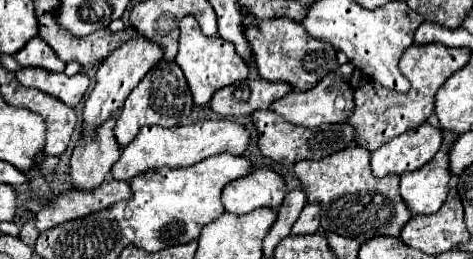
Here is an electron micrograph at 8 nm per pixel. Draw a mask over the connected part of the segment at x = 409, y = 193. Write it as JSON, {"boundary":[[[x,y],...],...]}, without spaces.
{"boundary":[[[443,129],[443,145],[437,155],[413,173],[401,175],[401,197],[407,201],[411,213],[435,213],[445,203],[449,193],[449,151],[455,141],[451,131]]]}

